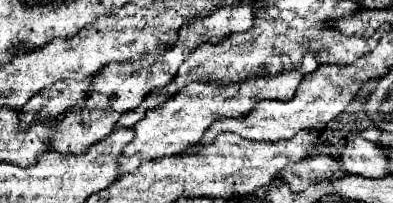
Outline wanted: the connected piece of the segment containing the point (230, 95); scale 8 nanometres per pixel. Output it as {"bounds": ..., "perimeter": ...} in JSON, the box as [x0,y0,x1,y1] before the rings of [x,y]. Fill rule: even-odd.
{"bounds":[118,53,320,175],"perimeter":[[[306,53],[304,57],[304,65],[300,69],[294,69],[290,65],[290,61],[286,59],[286,55],[282,57],[284,65],[286,65],[286,71],[282,71],[280,75],[256,75],[256,77],[250,77],[242,83],[234,83],[234,85],[228,85],[228,87],[220,87],[220,85],[214,85],[214,83],[198,83],[198,81],[192,81],[188,83],[178,95],[174,95],[172,99],[168,99],[162,107],[158,109],[152,109],[146,113],[146,117],[142,121],[138,121],[134,125],[134,139],[126,145],[126,149],[120,153],[120,159],[118,159],[118,173],[124,175],[124,173],[132,173],[136,171],[136,167],[140,167],[140,163],[144,161],[152,161],[156,157],[164,157],[164,155],[178,155],[180,151],[184,151],[186,147],[190,145],[196,145],[204,131],[218,119],[228,119],[228,117],[244,117],[248,111],[252,111],[252,107],[258,103],[258,101],[264,101],[264,99],[272,99],[272,101],[288,101],[292,99],[294,91],[298,89],[300,81],[316,71],[316,67],[320,65],[316,61],[316,55],[314,53]]]}

